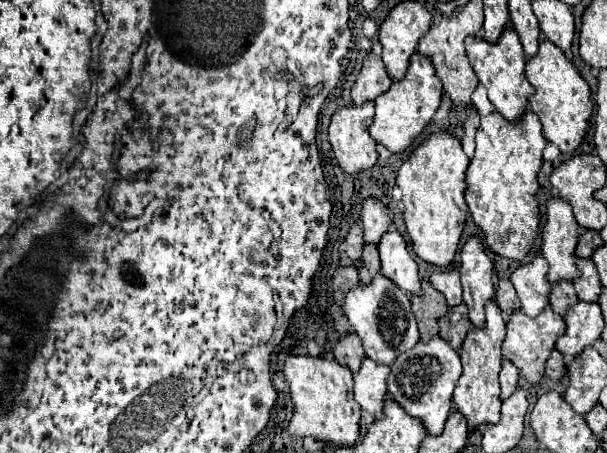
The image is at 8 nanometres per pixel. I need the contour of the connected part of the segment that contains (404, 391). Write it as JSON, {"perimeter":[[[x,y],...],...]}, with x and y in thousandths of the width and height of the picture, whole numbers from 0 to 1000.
{"perimeter":[[[717,737],[707,746],[707,755],[690,751],[674,777],[651,795],[638,834],[638,865],[671,914],[694,923],[707,958],[720,958],[743,909],[743,874],[759,817],[756,781],[723,737]]]}

